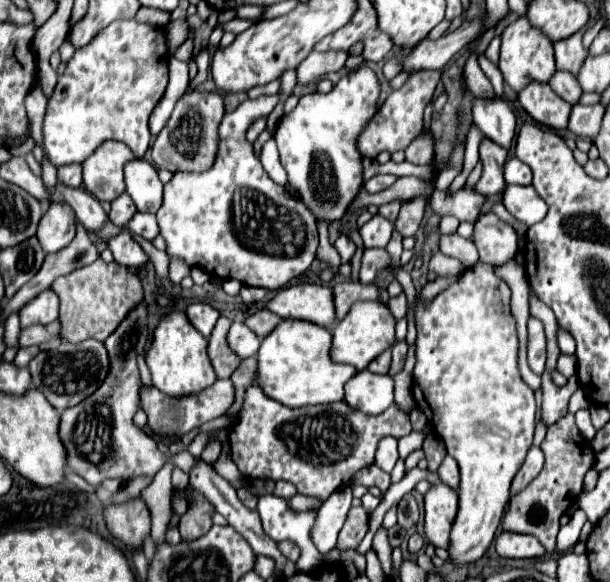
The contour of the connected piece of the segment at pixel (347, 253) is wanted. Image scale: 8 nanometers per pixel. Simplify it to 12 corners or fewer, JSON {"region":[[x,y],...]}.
{"region":[[345,234],[335,242],[341,262],[349,262],[357,250],[355,242]]}

